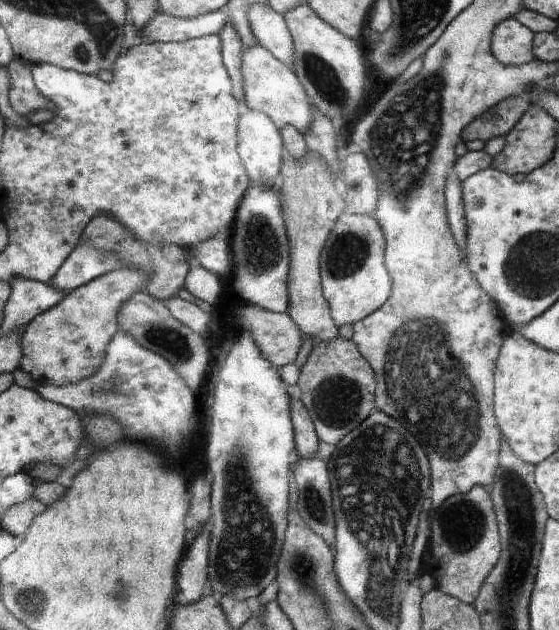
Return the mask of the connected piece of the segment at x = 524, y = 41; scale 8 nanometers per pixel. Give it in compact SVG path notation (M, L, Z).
M508 17L499 23L492 35L491 52L502 65L518 68L536 57L532 51L534 43L532 31L520 25L515 18Z

